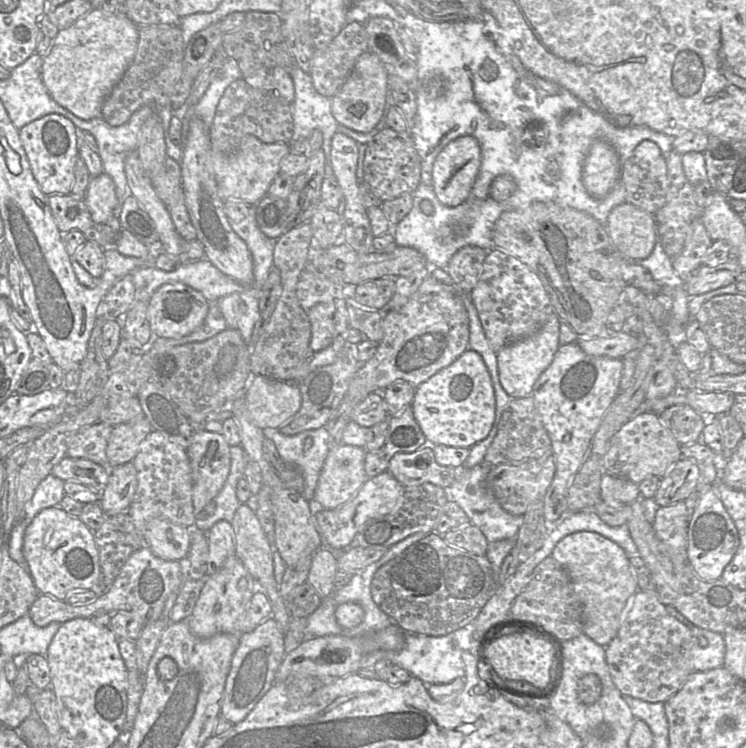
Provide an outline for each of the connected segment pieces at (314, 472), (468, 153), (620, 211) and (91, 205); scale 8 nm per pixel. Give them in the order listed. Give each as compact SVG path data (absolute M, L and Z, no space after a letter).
M326 427L310 429L295 435L285 435L275 428L262 429L271 439L282 460L295 464L302 472L304 488L301 496L309 503L314 500L320 472L328 456L329 443Z
M469 135L448 143L437 155L432 170L432 187L438 200L455 207L469 196L479 173L481 149Z
M628 202L611 210L606 229L616 250L629 259L647 258L657 242L654 216Z
M104 172L90 179L84 201L96 223L106 223L113 217L116 198L115 184L108 174Z

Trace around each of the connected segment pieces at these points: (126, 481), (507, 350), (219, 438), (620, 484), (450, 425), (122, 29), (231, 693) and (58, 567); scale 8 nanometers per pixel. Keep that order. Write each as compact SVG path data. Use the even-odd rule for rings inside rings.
M132 462L110 466L108 482L98 503L105 515L127 513L137 489L137 471Z
M553 312L536 333L510 343L497 352L499 380L511 399L530 396L537 379L552 363L560 347L560 323L559 317Z
M194 431L186 449L192 475L192 503L195 515L223 487L230 471L230 446L221 433Z
M607 472L601 479L600 496L608 506L617 508L638 500L640 492L638 484Z
M473 350L465 351L452 364L441 369L415 388L411 403L414 417L430 445L471 448L490 433L496 414L495 393L491 376L482 357Z
M93 8L71 26L60 30L49 53L43 57L41 79L52 99L82 120L101 116L102 106L132 63L139 40L138 26L128 16Z
M272 616L252 631L243 633L225 681L220 715L232 724L241 722L275 683L276 672L285 654L284 633Z
M60 506L45 508L33 518L25 529L22 550L27 571L41 594L64 601L71 590L92 590L100 596L108 589L102 584L94 532Z

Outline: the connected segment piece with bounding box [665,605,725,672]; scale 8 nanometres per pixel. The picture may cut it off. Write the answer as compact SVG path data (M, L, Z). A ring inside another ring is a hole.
M665 605L668 613L686 625L691 631L691 670L702 672L724 666L725 642L723 634L700 628L691 623L671 605Z

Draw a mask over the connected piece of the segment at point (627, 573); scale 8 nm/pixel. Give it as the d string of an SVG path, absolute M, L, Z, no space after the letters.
M589 531L569 534L555 546L551 557L568 573L583 606L583 633L606 647L617 635L631 597L639 590L629 555L606 537Z

